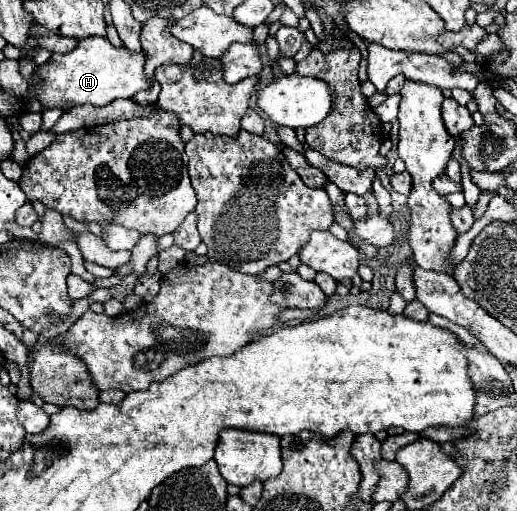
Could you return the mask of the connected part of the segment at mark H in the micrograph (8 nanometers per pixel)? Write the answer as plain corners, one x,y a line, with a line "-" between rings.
85,38
69,54
53,54
49,62
41,66
39,84
35,86
37,98
43,108
69,110
73,106
93,104
105,106
117,98
131,98
135,92
145,90
151,82
145,76
145,52
129,52
127,48
115,48
107,38

